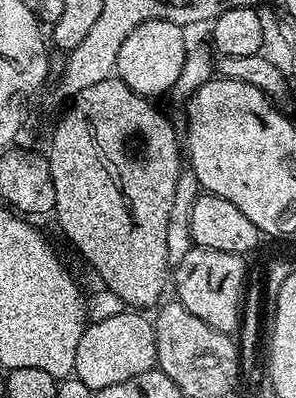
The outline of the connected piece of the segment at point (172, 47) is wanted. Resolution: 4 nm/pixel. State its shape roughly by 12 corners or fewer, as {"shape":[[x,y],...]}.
{"shape":[[143,21],[115,72],[139,96],[170,93],[189,51],[184,25]]}

